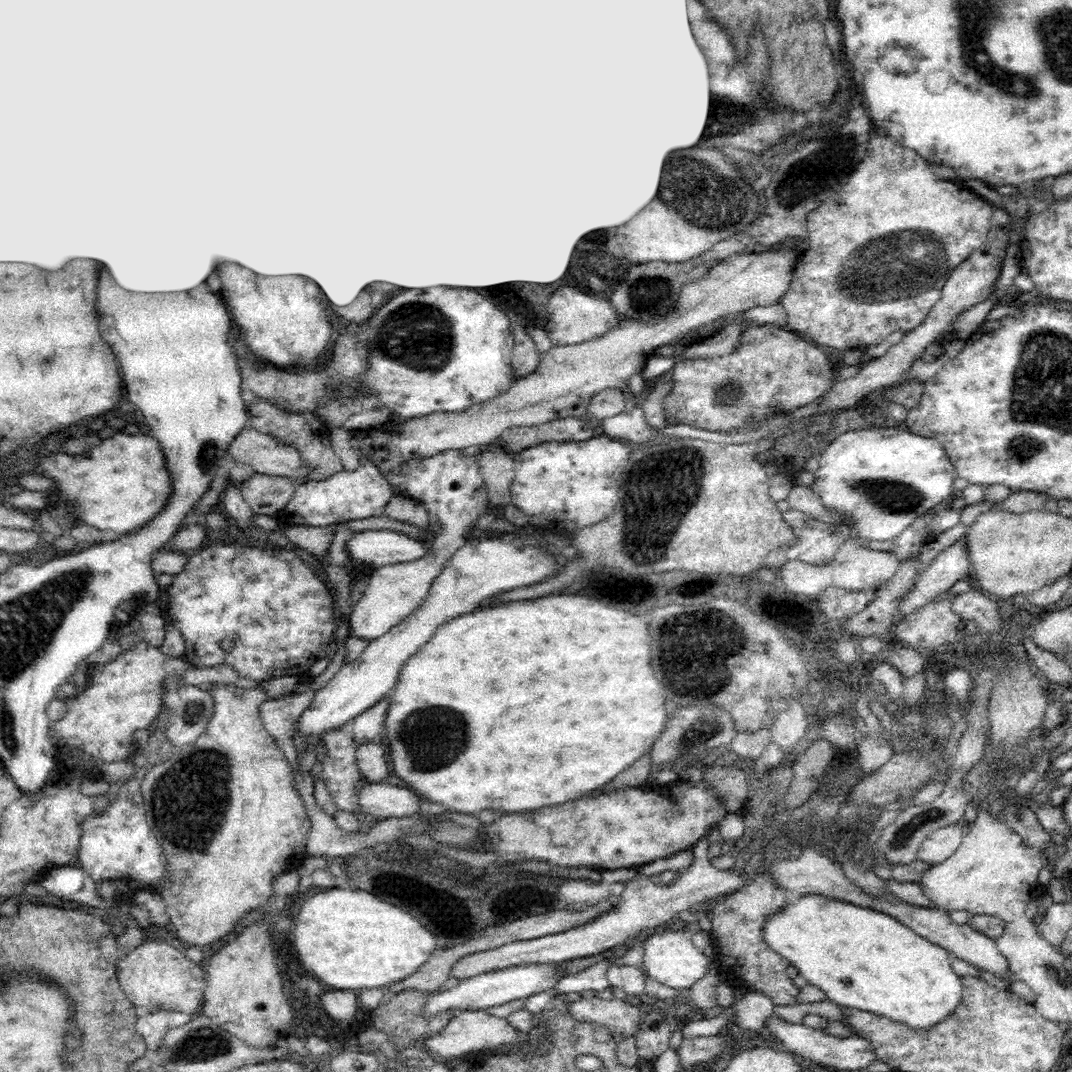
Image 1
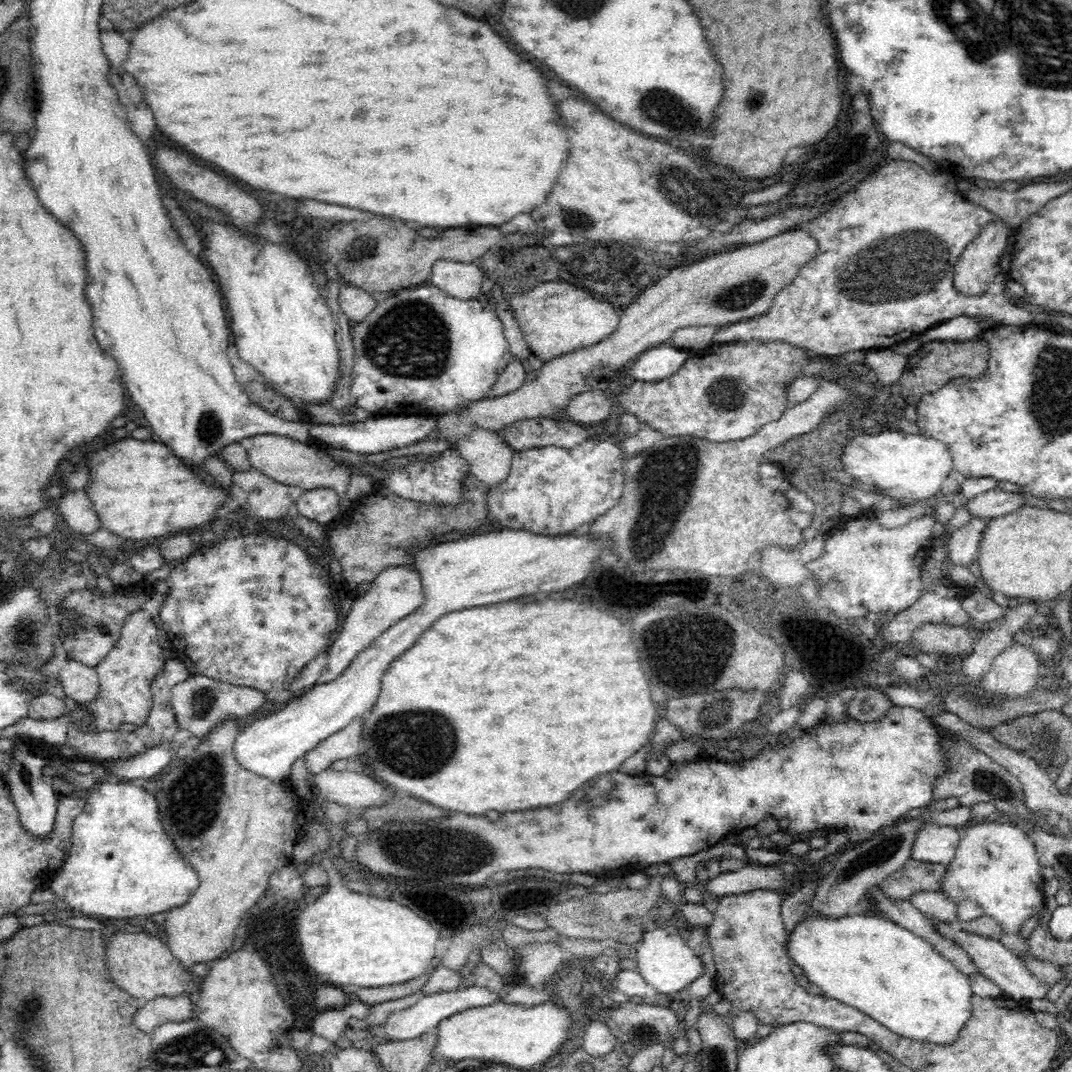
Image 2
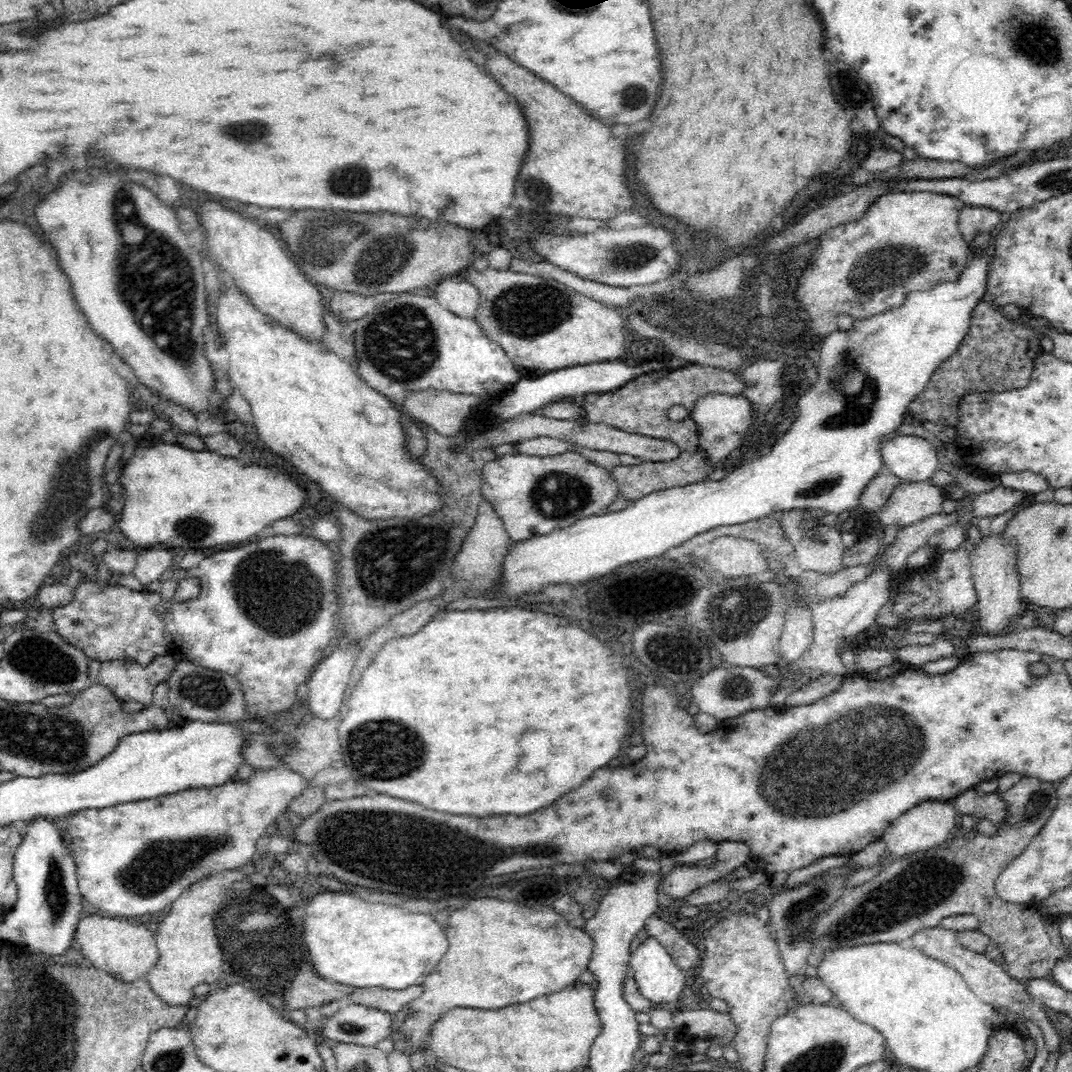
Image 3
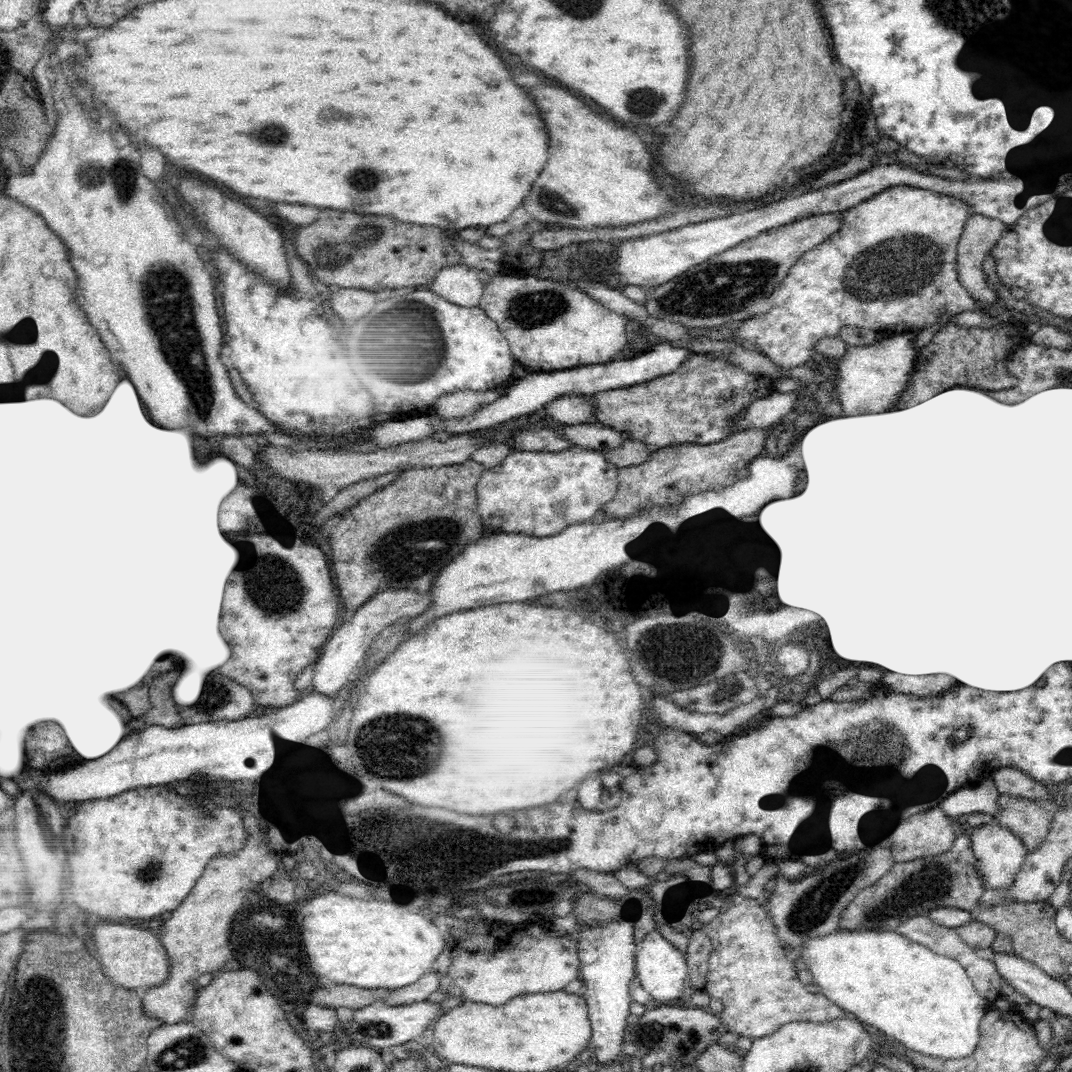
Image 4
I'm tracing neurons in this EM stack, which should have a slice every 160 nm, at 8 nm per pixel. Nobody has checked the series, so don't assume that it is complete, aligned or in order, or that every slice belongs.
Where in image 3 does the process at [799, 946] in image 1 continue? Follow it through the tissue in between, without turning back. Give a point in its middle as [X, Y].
[926, 1011]

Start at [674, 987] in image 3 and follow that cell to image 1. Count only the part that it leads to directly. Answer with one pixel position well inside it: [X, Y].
[670, 957]

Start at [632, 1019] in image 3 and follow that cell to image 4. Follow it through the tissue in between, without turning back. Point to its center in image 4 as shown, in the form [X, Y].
[607, 955]

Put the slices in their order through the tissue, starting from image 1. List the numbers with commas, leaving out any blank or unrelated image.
1, 2, 4, 3

